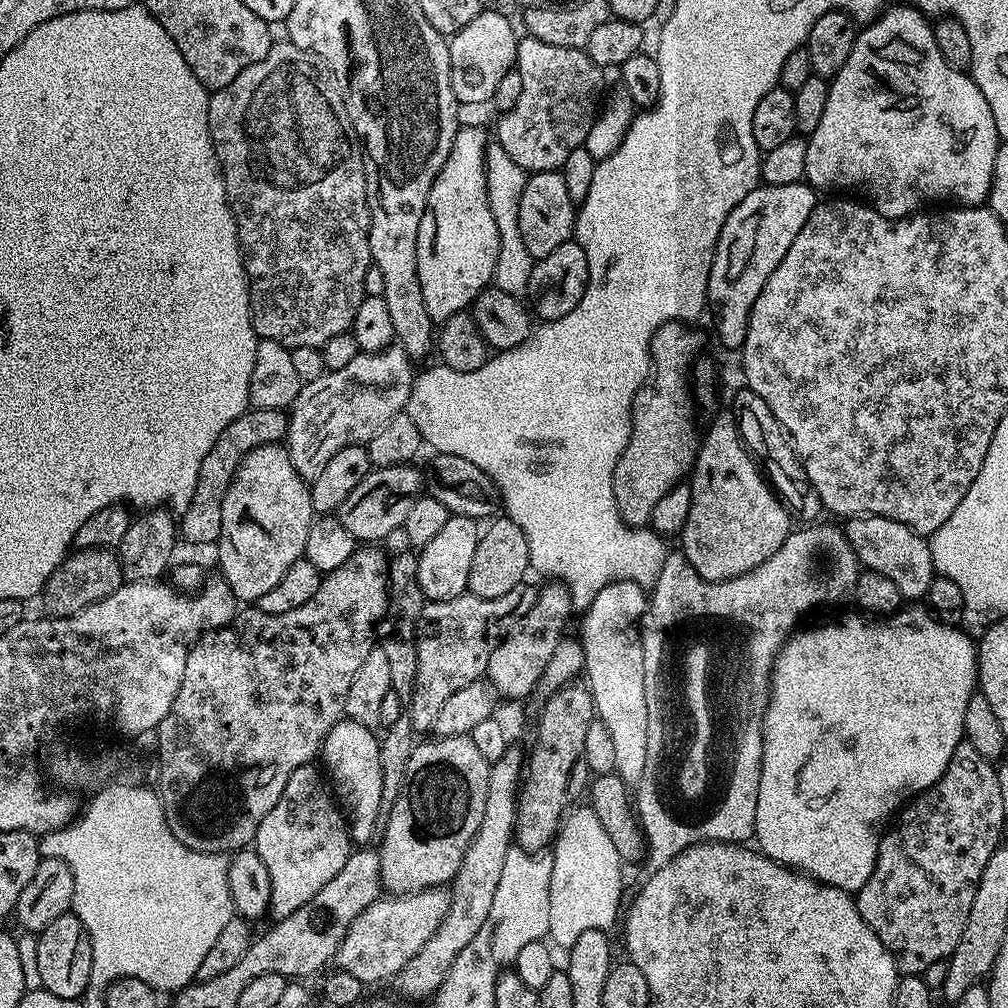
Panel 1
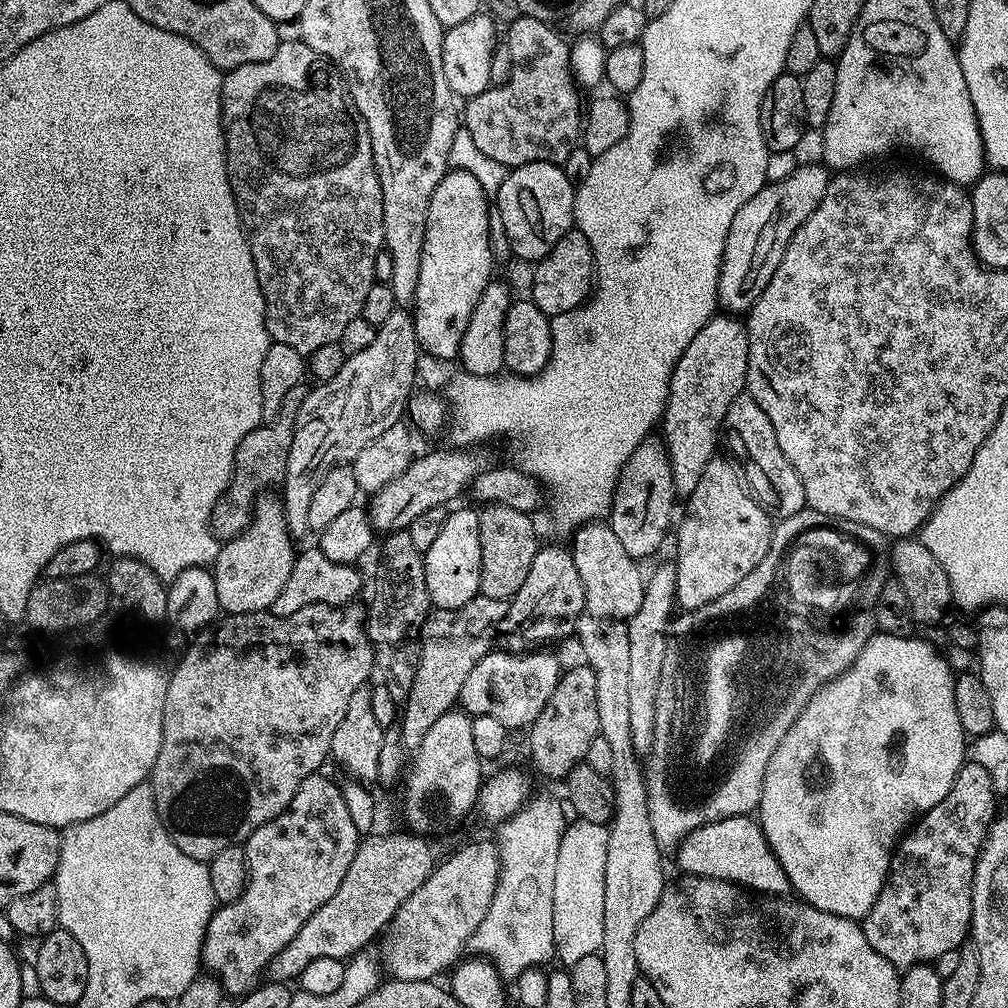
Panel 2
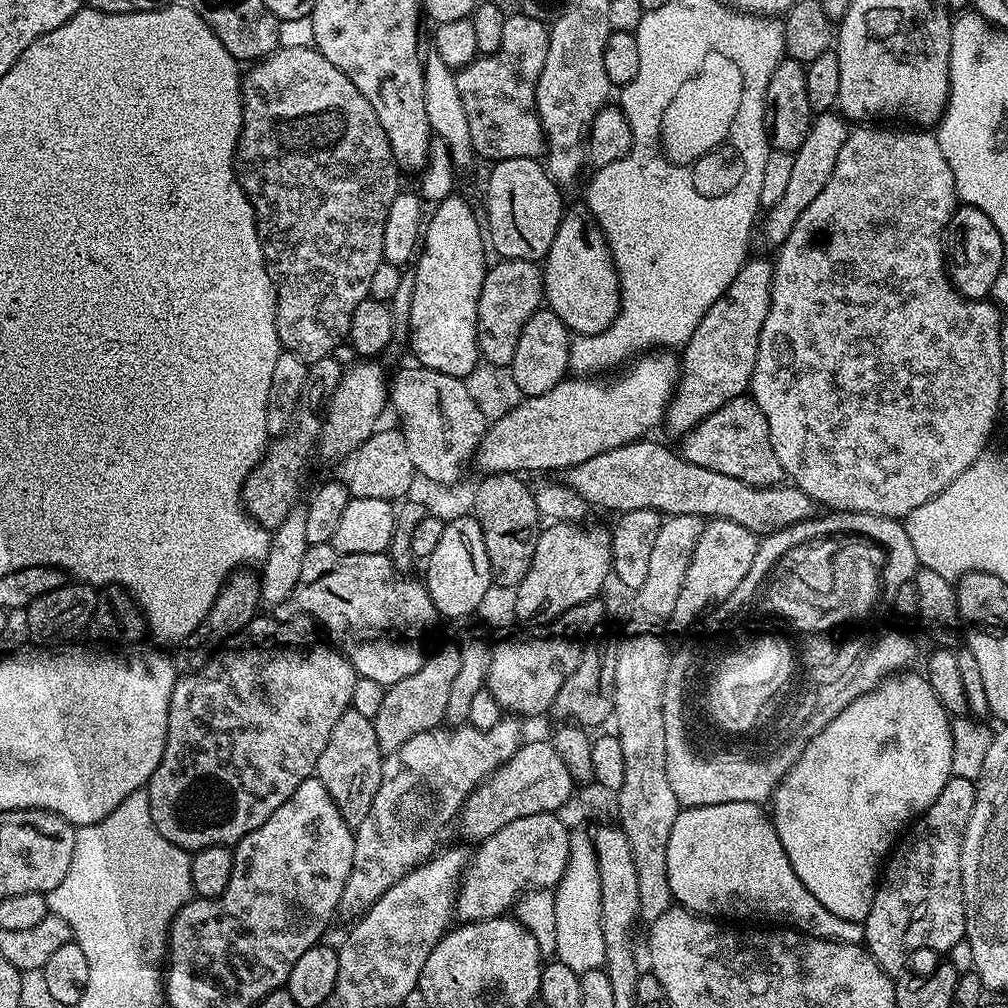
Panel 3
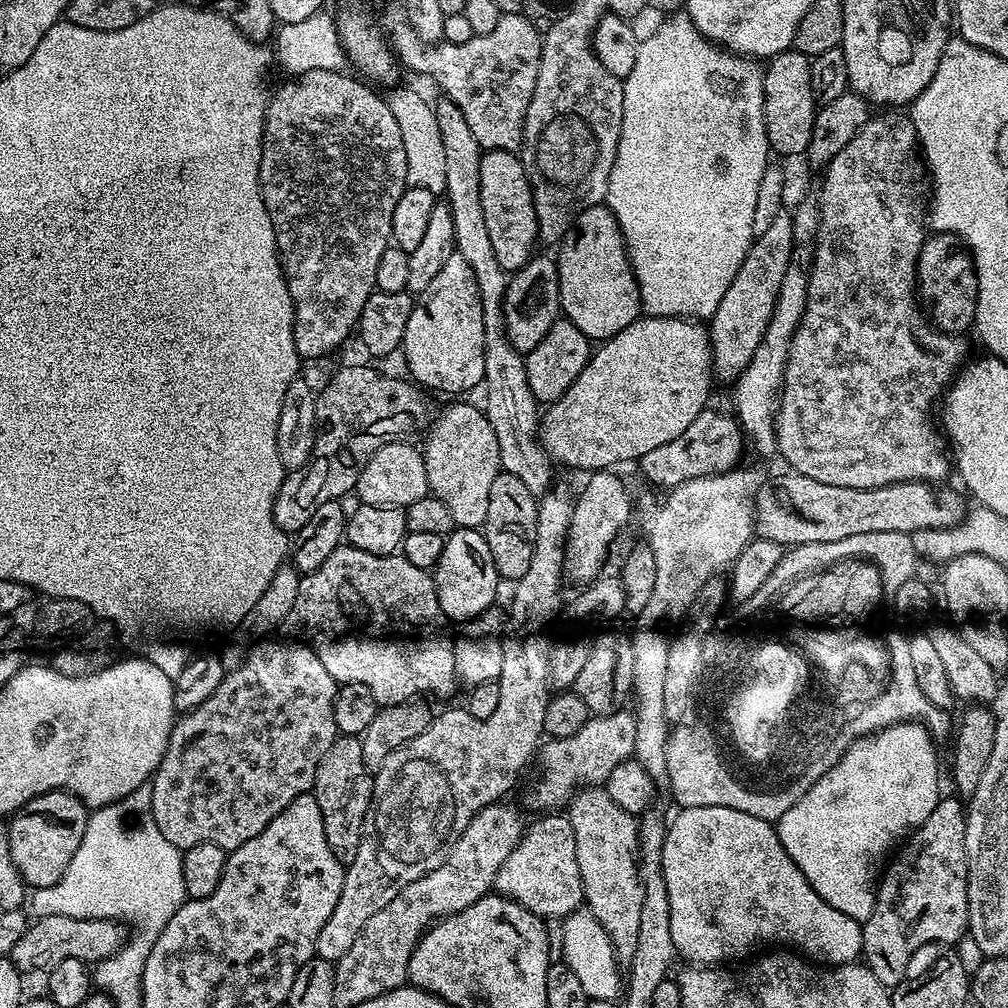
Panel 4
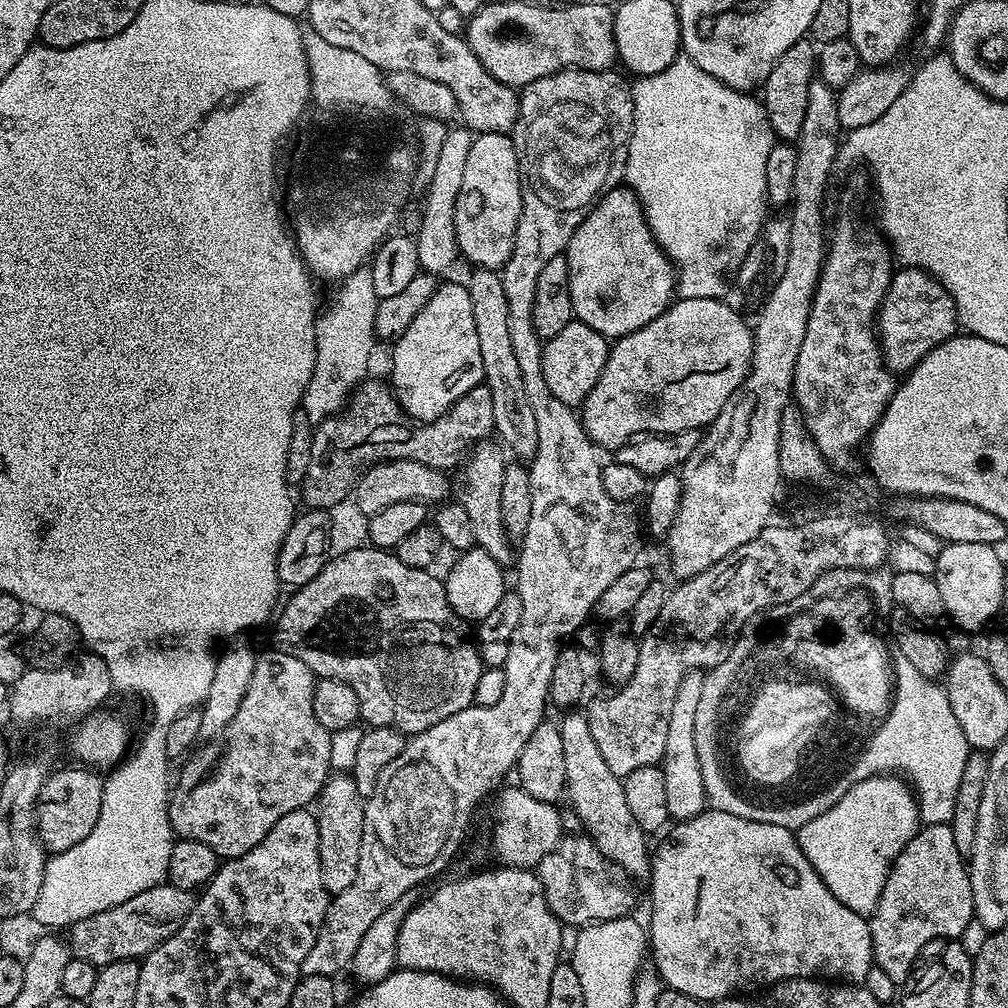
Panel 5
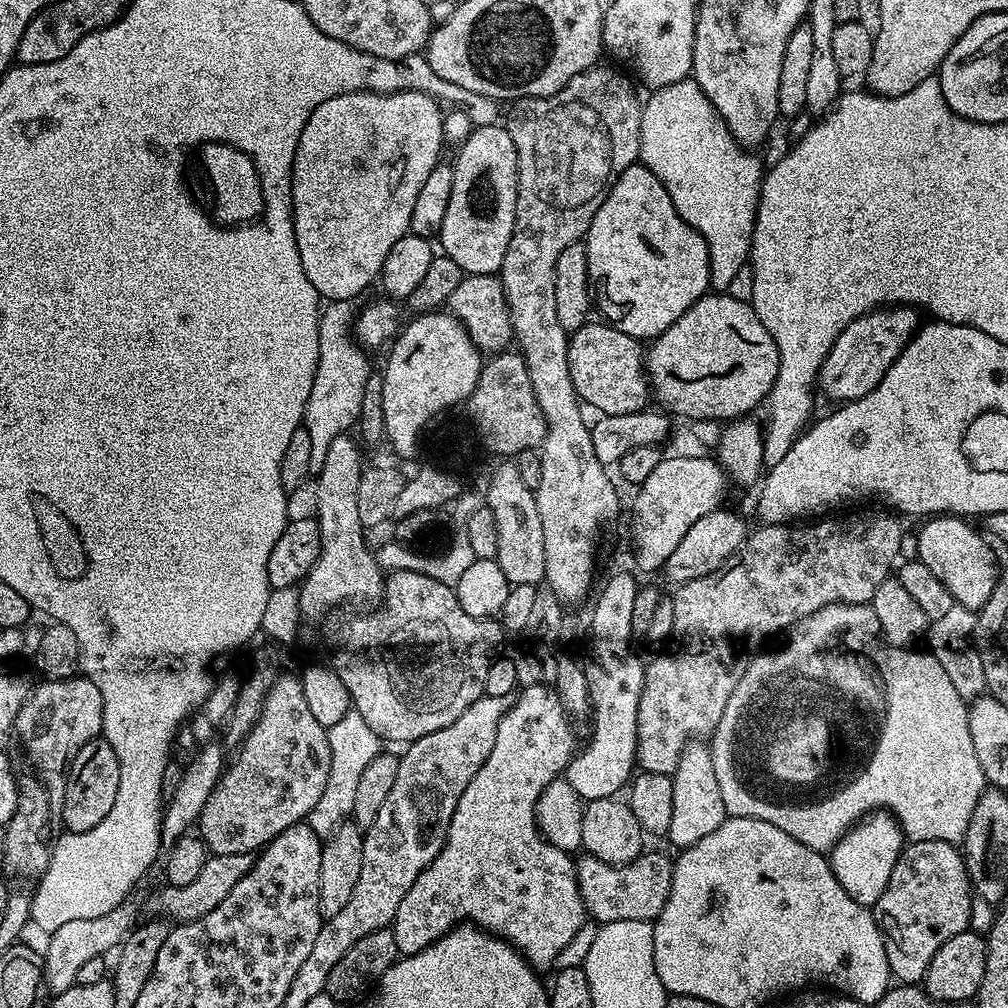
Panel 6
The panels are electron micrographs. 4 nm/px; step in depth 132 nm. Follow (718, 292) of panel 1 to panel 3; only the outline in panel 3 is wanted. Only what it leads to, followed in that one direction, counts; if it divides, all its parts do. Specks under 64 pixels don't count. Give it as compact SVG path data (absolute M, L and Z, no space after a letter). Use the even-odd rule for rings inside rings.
M835 111L819 113L813 119L806 142L802 142L800 149L793 155L793 169L786 192L778 199L776 205L769 207L763 213L762 224L764 220L766 243L773 246L784 244L790 230L794 230L794 222L798 222L802 210L806 210L806 206L810 206L810 202L814 202L814 198L822 194L822 186L826 186L826 182L830 182L830 174L834 174L834 162L838 158L838 150L842 150L849 131L849 121Z

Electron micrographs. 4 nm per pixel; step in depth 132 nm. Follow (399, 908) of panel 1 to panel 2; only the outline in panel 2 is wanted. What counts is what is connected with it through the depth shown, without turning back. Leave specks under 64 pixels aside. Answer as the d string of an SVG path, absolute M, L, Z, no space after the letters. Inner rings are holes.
M491 839L481 844L464 844L449 860L448 857L441 859L430 878L426 878L410 898L406 898L392 918L391 927L396 928L396 933L388 940L387 975L393 980L436 980L439 972L447 973L465 955L474 930L478 930L482 918L486 918L499 881L500 850Z

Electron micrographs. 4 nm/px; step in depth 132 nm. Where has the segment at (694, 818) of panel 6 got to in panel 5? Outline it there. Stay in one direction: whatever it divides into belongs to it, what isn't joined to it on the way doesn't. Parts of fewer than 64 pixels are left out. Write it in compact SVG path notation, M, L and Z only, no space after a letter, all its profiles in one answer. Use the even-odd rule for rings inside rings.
M700 670L688 672L682 678L678 686L678 694L674 698L674 710L670 710L670 730L666 732L666 750L664 759L661 763L663 777L666 783L666 804L669 817L682 821L690 817L697 816L698 813L705 811L707 796L705 794L705 783L702 782L701 764L699 759L698 733L694 730L694 710L697 709L698 701L701 696L701 687L705 673Z

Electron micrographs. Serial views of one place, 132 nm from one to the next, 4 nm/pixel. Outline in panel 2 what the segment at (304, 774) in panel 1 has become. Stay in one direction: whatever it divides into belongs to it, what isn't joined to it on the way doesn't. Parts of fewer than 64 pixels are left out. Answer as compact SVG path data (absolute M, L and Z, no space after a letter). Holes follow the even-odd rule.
M312 772L302 786L298 786L298 794L294 794L288 811L258 826L258 830L254 830L254 834L244 841L242 847L248 863L248 881L244 892L234 902L219 905L208 920L200 963L219 979L229 997L239 998L261 983L269 962L287 946L294 934L298 934L298 930L302 930L306 918L310 918L310 914L314 914L314 910L318 910L318 906L327 902L334 895L334 890L342 886L342 878L346 878L346 870L350 870L350 862L354 862L362 833L350 819L350 810L346 810L341 785L336 785L324 775Z

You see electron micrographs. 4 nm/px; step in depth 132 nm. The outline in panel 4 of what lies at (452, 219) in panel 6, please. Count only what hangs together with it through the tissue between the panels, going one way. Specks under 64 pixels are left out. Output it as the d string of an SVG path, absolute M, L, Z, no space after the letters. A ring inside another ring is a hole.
M494 150L485 151L481 155L480 194L482 215L486 218L486 230L490 234L490 242L494 245L494 255L498 257L498 262L505 272L517 272L534 255L532 247L538 244L538 218L524 163L516 152Z

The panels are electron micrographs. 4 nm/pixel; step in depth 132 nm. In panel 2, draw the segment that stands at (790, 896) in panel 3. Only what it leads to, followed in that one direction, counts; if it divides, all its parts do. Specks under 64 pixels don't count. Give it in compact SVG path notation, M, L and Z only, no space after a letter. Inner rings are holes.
M751 815L722 818L695 828L680 841L674 855L680 863L679 871L690 876L730 880L745 890L769 896L783 897L790 888L786 870L782 870L759 823Z

